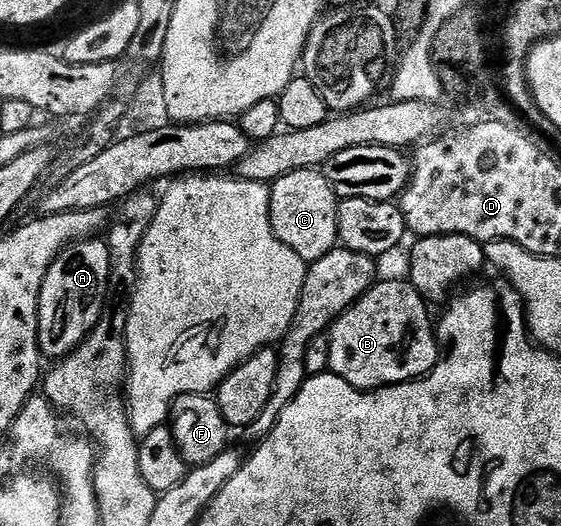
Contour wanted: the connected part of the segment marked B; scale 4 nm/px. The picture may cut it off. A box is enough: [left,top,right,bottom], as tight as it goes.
[327,279,439,390]

